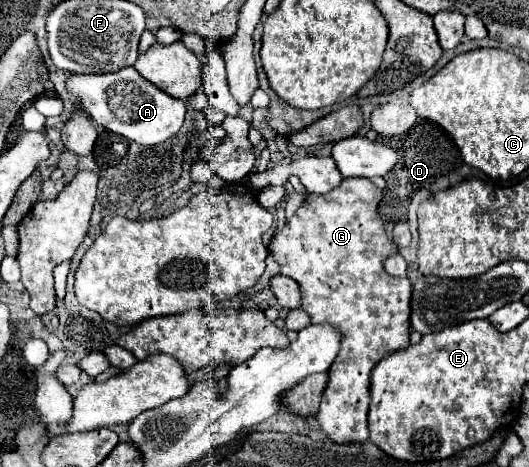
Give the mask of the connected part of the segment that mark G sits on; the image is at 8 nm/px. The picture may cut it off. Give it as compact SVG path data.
M345 178L329 194L307 194L297 212L271 238L267 250L281 268L281 274L299 282L301 310L311 318L311 324L329 324L341 334L341 348L335 364L329 368L329 382L323 392L317 422L323 432L343 442L365 442L369 438L367 410L369 410L369 374L373 366L387 354L407 348L411 336L411 292L409 278L397 278L385 272L383 262L397 254L397 246L387 238L383 220L379 216L379 202L383 192L369 178Z

